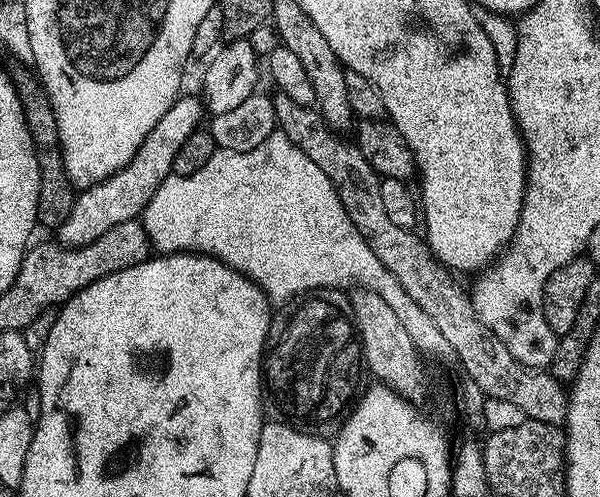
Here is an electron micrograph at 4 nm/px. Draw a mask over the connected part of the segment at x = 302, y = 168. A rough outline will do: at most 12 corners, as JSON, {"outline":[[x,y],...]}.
{"outline":[[275,131],[172,172],[139,218],[158,254],[206,253],[270,302],[375,291],[438,333]]}

